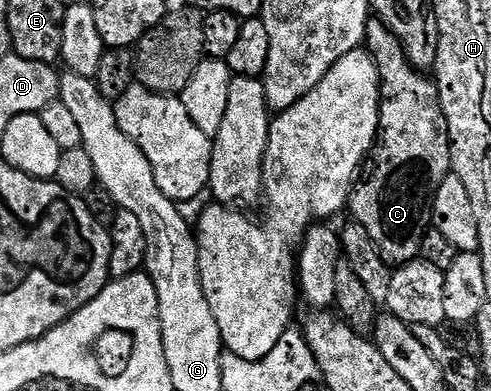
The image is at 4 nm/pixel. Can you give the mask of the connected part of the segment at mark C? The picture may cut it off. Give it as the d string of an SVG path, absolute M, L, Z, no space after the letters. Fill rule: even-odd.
M368 21L365 49L377 64L379 73L379 133L373 157L370 159L371 175L368 176L367 182L360 181L352 189L349 195L349 214L351 210L352 216L359 221L356 223L378 248L383 261L392 268L398 268L419 258L419 245L423 243L424 233L429 226L431 201L435 198L441 180L445 180L448 174L452 173L451 141L447 135L447 121L439 103L438 85L412 66L397 36L389 32L384 22Z

